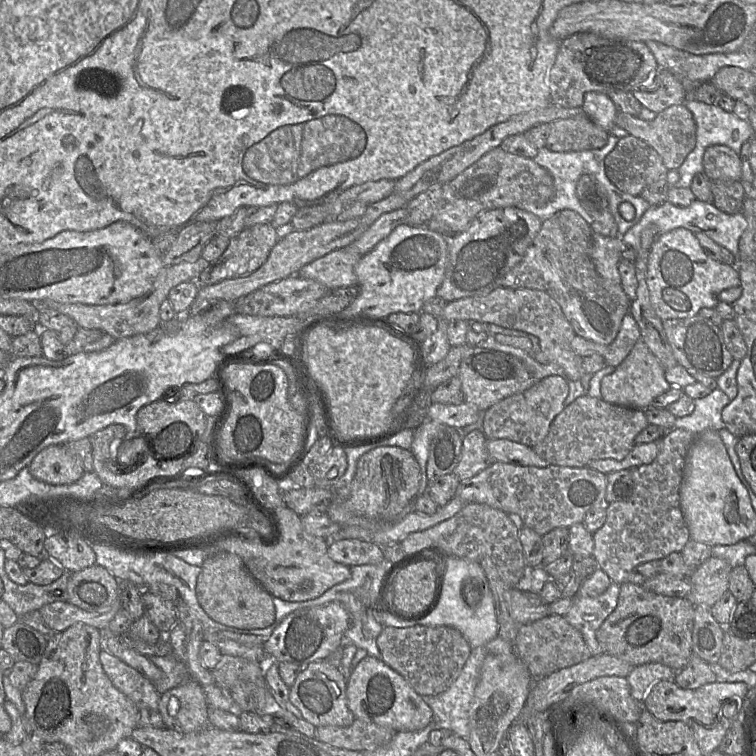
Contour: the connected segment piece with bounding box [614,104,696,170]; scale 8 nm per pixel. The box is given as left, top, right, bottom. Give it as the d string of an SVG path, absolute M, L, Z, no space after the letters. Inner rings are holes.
M685 104L671 106L652 121L644 121L626 113L617 113L614 125L644 141L657 152L668 170L678 169L696 145L696 123Z

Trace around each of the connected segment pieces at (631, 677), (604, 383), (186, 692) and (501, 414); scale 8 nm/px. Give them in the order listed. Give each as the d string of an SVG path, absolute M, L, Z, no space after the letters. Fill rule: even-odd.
M655 662L633 667L626 677L630 685L631 696L643 703L646 692L651 686L661 680L673 680L676 672L678 671Z
M639 339L625 360L615 371L601 381L601 399L610 404L646 410L661 394L672 386L664 376L665 369L649 350L642 339Z
M193 679L161 694L158 711L165 727L180 733L194 732L209 725L205 694Z
M560 376L539 380L529 389L504 398L485 410L482 432L487 439L508 439L533 447L547 436L552 421L566 407L564 401L568 393L568 382Z

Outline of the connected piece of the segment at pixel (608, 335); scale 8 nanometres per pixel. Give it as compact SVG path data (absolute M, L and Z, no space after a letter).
M562 210L541 224L523 259L504 277L501 287L546 292L561 307L576 335L604 346L616 339L631 300L621 284L602 278L591 258L593 230L577 213Z

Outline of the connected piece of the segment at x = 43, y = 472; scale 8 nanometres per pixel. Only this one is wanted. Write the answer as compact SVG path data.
M51 445L40 451L29 471L35 479L51 485L72 484L85 472L81 459L65 445Z

